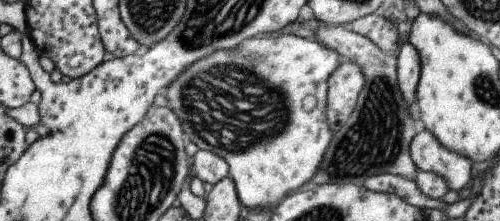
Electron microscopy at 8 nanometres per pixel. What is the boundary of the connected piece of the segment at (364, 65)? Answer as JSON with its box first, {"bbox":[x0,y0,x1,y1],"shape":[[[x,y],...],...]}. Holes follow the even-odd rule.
{"bbox":[312,23,420,186],"shape":[[[318,23],[314,39],[326,48],[334,48],[341,58],[356,64],[364,76],[364,84],[352,113],[344,126],[332,136],[336,142],[324,152],[317,172],[312,176],[314,185],[334,182],[336,185],[350,183],[362,186],[368,177],[382,173],[413,179],[417,169],[410,159],[409,146],[420,126],[398,89],[395,72],[397,56],[384,54],[368,38],[355,34],[347,25],[324,26],[324,23]],[[344,158],[354,166],[344,166]]]}

